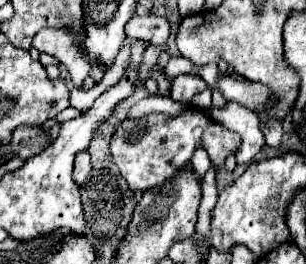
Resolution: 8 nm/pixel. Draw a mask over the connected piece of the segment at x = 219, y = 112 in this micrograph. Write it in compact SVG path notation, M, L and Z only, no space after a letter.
M227 104L225 108L211 108L215 122L237 132L241 136L241 148L237 152L237 164L249 164L253 156L263 148L265 138L259 128L259 116L237 104Z

